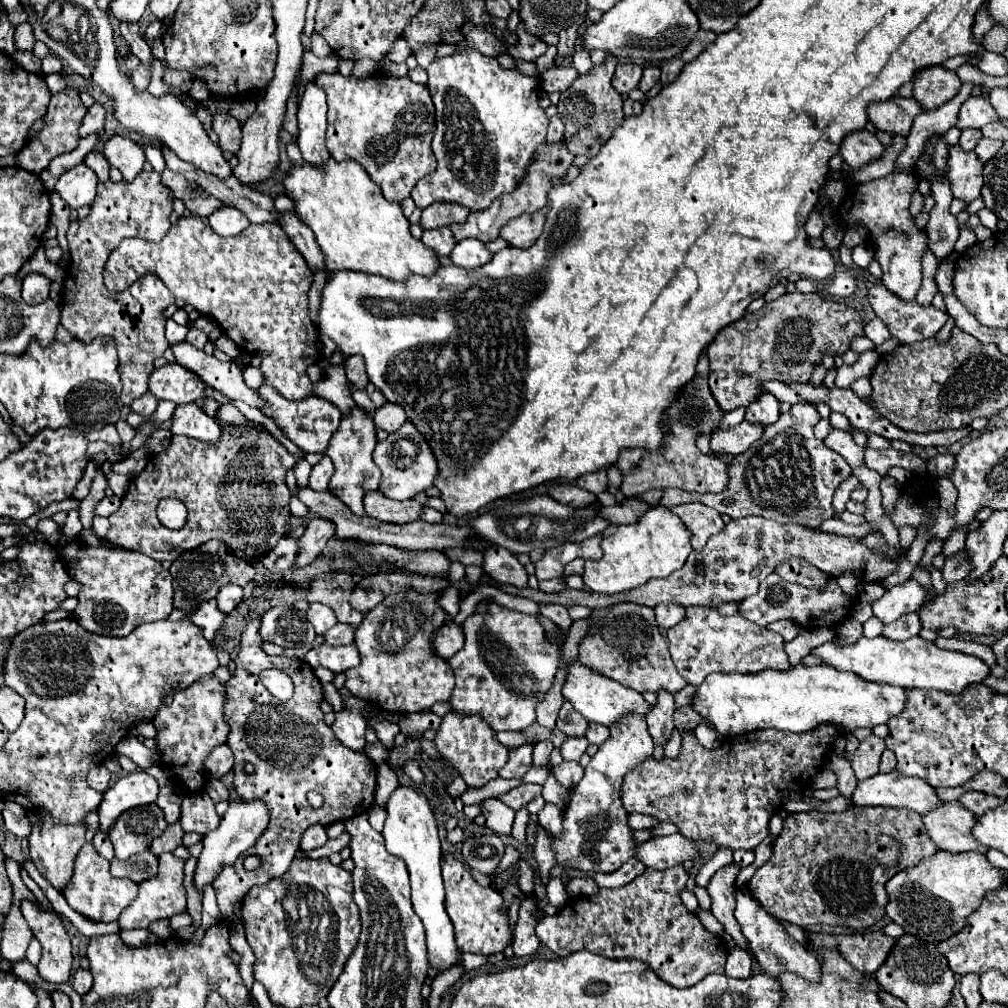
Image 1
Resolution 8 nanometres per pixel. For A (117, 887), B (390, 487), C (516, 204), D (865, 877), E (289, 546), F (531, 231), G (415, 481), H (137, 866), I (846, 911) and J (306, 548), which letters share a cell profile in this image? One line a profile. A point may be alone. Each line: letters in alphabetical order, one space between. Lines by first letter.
A
B G
C
D I
E
F
H
J

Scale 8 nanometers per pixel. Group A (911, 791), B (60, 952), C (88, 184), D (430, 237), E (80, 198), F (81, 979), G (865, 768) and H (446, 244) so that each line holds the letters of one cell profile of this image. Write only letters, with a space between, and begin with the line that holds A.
A
B
C E
D H
F
G

